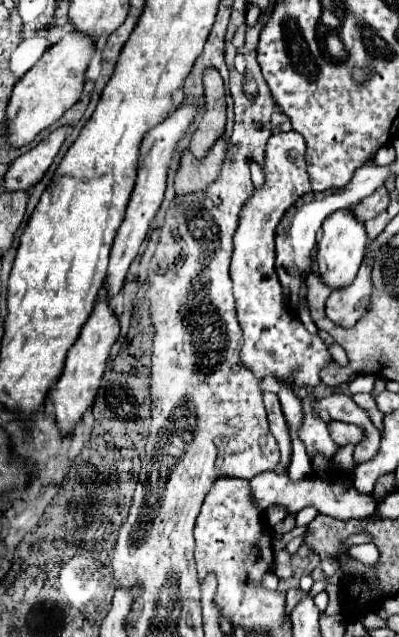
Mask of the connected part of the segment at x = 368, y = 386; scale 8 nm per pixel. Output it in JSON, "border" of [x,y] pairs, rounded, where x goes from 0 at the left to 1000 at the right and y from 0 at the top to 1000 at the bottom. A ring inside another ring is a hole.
{"border":[[[897,589],[882,601],[877,601],[877,617],[927,617],[937,608],[942,592],[937,589]]]}

